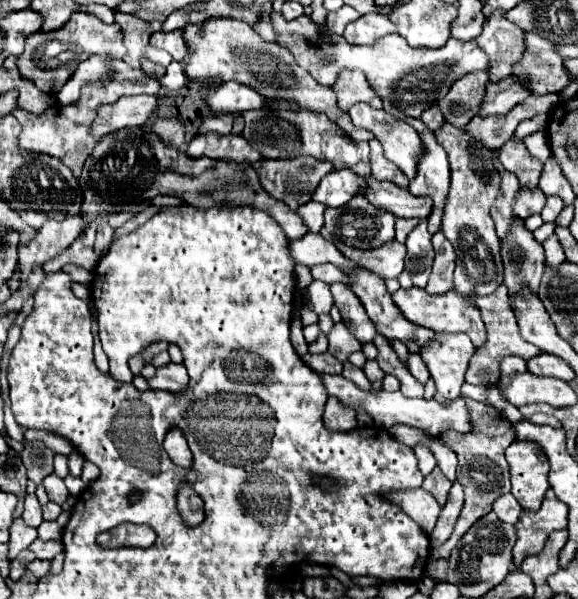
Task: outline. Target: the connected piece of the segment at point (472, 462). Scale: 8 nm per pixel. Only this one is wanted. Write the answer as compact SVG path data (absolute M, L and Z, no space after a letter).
M467 399L469 411L471 411L471 421L473 421L473 429L469 433L453 433L449 431L447 435L441 435L439 439L457 453L459 457L459 467L457 467L457 481L463 485L463 493L465 493L465 505L463 511L459 515L459 521L451 533L451 537L439 545L431 549L431 557L433 559L447 559L451 549L457 545L457 541L461 539L461 535L483 515L487 515L491 511L491 505L495 503L495 499L499 499L501 495L511 491L511 481L509 481L509 465L505 461L505 449L515 441L515 429L513 425L507 421L507 417L503 417L501 411L471 401Z

